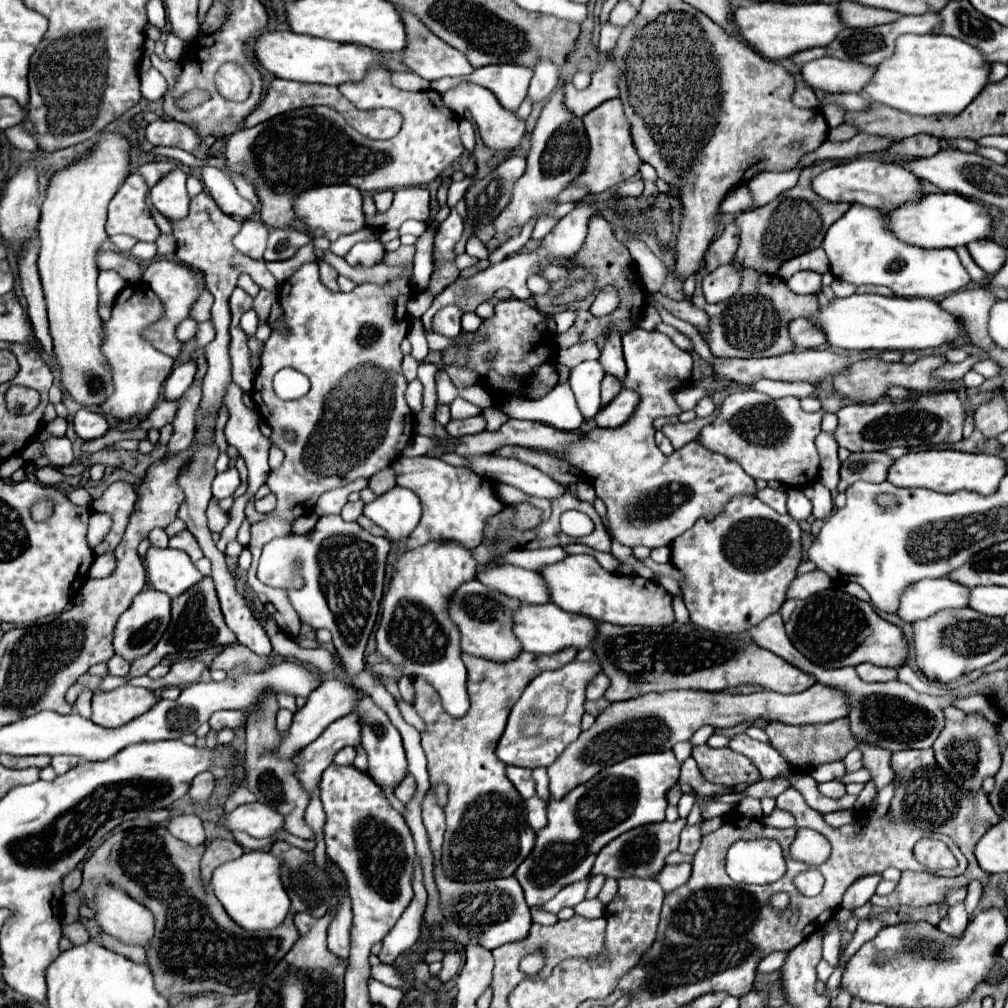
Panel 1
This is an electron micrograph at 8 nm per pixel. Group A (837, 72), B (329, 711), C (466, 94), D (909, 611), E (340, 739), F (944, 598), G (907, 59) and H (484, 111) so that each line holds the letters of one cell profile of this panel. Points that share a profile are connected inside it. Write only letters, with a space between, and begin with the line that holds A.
A
B
C H
D F
E
G

